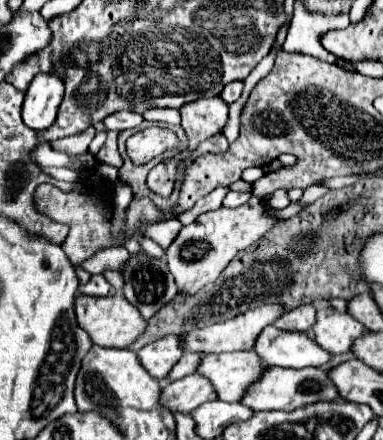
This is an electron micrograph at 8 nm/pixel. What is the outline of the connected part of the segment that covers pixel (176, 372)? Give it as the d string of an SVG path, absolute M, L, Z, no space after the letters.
M186 352L180 358L180 362L172 368L168 380L178 380L178 378L184 378L188 374L194 374L196 368L198 368L198 364L200 364L200 360L202 360L202 354L200 352Z

